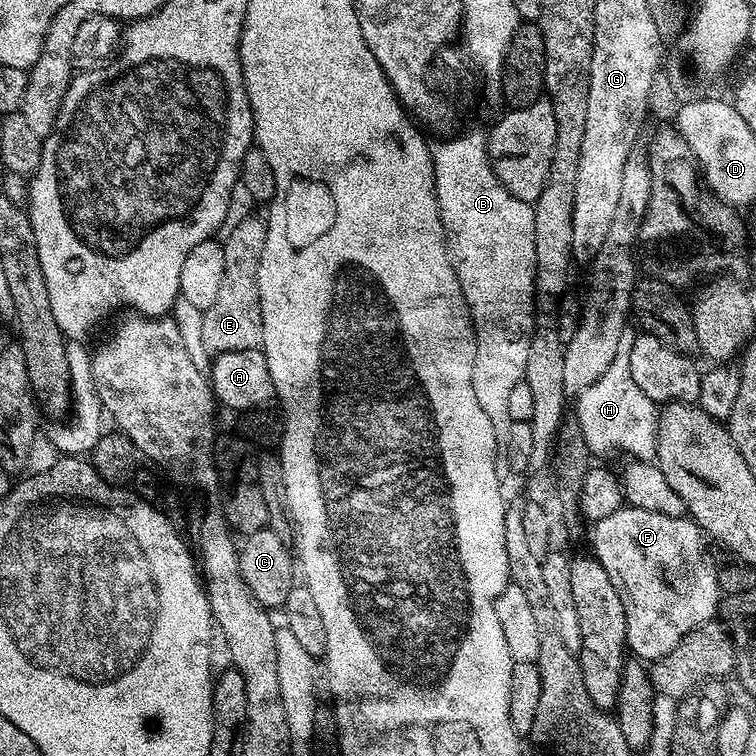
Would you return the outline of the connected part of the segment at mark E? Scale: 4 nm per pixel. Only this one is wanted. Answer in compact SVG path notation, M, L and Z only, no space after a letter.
M250 215L230 230L230 234L223 237L224 257L226 258L226 270L222 274L222 287L218 289L218 299L214 306L210 306L199 317L200 340L209 354L217 352L233 352L234 350L250 350L252 348L252 336L260 336L256 332L256 324L260 324L260 312L256 312L256 256L260 256L260 244L264 244L264 228L260 228L260 219Z

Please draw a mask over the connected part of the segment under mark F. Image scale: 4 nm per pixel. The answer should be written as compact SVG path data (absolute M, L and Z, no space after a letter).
M623 506L615 510L614 514L609 514L606 518L595 521L590 528L590 536L592 532L592 548L596 561L598 561L606 570L606 574L610 574L610 582L614 582L614 590L618 590L618 598L622 598L622 606L626 612L626 638L628 639L628 648L633 657L639 658L644 662L655 662L661 660L666 654L670 654L670 650L674 650L674 646L678 646L678 642L686 634L690 634L690 630L694 630L698 626L705 624L707 620L713 619L717 615L718 609L721 607L722 593L718 586L718 578L713 561L708 560L708 556L704 553L705 533L700 531L695 520L687 515L678 517L670 517L664 513L654 513L650 510L640 509L631 506Z

